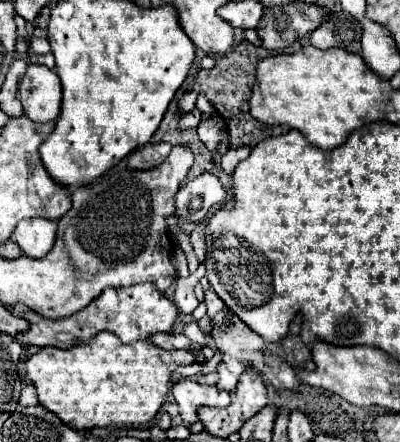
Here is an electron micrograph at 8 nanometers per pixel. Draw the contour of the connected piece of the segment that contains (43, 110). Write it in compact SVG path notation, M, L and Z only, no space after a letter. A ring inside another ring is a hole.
M30 64L20 82L18 96L24 114L32 122L52 122L60 114L62 86L58 74L50 68Z

